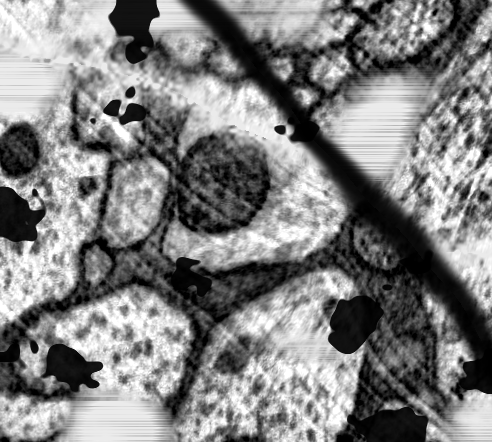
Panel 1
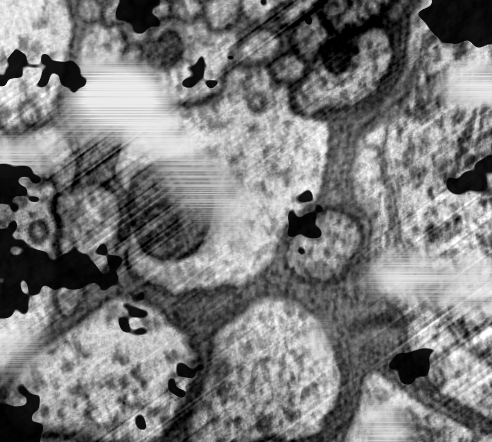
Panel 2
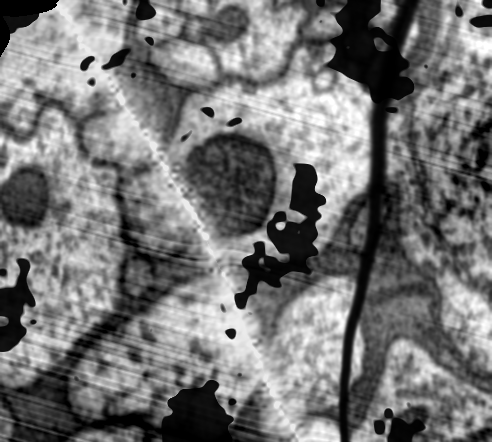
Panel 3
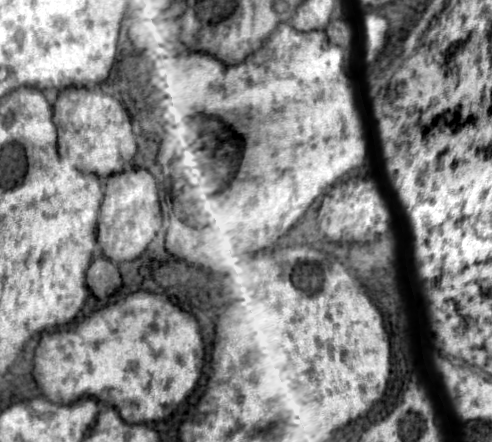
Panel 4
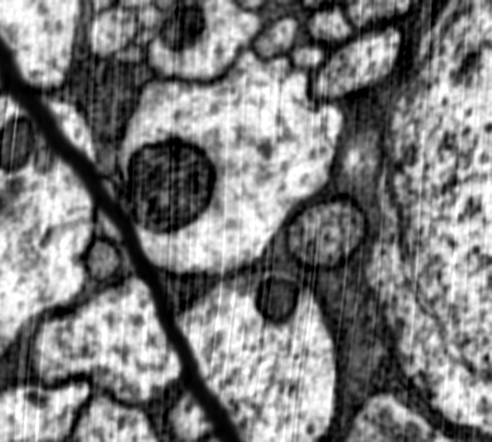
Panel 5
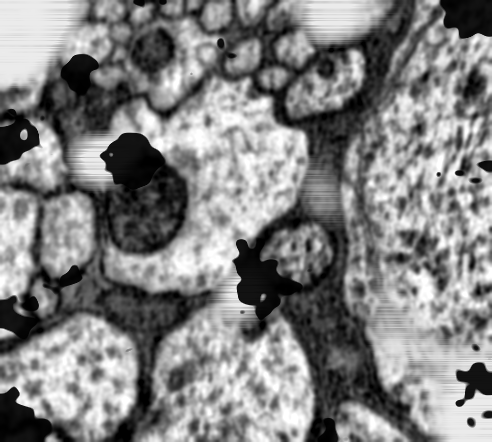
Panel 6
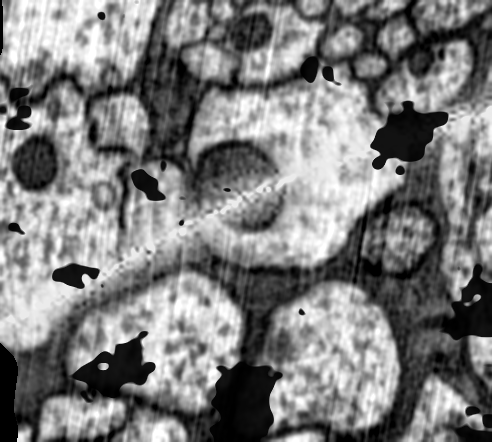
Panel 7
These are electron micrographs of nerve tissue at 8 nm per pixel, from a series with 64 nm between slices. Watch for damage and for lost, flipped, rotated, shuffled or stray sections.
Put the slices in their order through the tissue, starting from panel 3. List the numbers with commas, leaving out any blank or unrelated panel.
3, 2, 7, 1, 6, 4, 5

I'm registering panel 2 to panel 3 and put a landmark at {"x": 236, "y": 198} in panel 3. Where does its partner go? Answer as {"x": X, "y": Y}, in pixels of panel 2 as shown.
{"x": 174, "y": 224}

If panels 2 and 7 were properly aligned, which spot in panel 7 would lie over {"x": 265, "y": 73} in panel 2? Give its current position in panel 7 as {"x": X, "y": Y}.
{"x": 347, "y": 68}

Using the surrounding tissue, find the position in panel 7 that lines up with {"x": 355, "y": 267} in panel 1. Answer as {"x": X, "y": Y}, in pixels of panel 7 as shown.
{"x": 364, "y": 274}

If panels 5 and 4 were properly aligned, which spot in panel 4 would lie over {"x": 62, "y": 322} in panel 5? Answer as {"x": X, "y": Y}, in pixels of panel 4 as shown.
{"x": 63, "y": 341}

